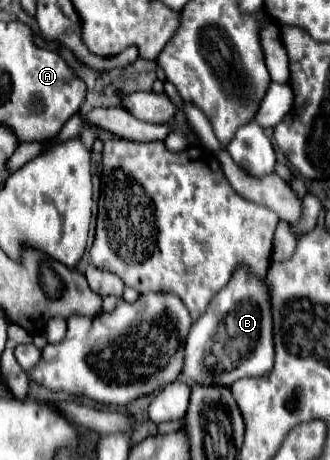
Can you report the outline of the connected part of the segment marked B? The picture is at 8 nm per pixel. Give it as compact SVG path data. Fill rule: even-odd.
M239 268L229 286L211 300L207 314L203 314L187 334L185 362L181 370L183 384L189 388L195 384L231 386L239 378L267 374L273 360L275 350L271 342L271 312L265 282L251 276L247 268Z

